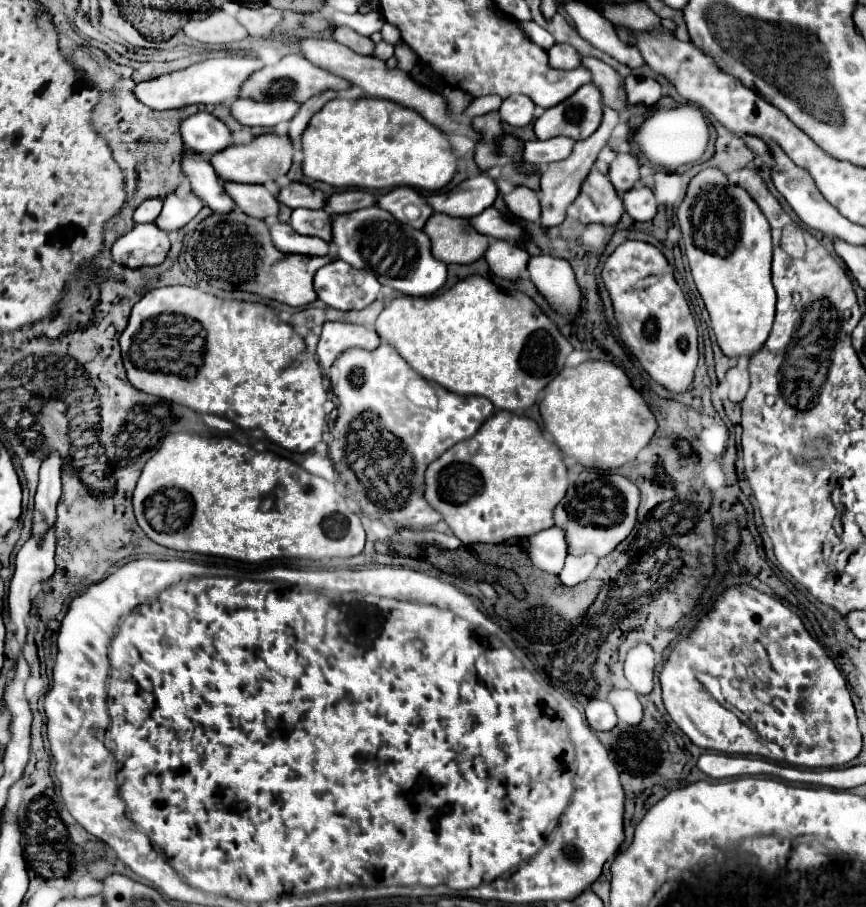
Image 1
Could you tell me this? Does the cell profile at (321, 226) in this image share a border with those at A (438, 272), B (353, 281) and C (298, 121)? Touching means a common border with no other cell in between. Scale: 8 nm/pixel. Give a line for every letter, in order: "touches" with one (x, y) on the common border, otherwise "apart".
A: touches (331, 230)
B: apart
C: apart

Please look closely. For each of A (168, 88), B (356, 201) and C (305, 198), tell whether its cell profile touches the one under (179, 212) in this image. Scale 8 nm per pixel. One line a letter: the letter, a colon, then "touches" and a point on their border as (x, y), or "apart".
A: apart
B: apart
C: apart

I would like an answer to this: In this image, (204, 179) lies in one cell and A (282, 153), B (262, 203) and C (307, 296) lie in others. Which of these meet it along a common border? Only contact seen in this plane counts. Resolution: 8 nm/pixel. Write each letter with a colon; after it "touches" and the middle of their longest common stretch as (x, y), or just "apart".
A: touches (214, 170)
B: touches (229, 195)
C: touches (224, 215)

